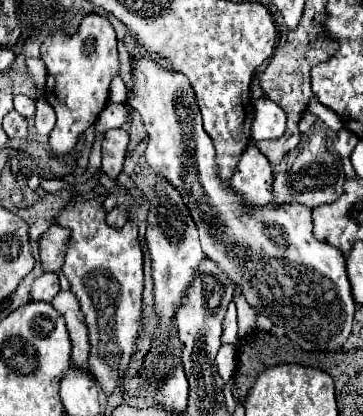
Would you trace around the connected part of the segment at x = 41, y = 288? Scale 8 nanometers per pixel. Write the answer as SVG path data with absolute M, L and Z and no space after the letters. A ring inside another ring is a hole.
M44 273L40 275L34 283L32 283L32 299L34 301L46 301L50 303L56 293L60 291L60 285L58 285L58 275L56 273Z

